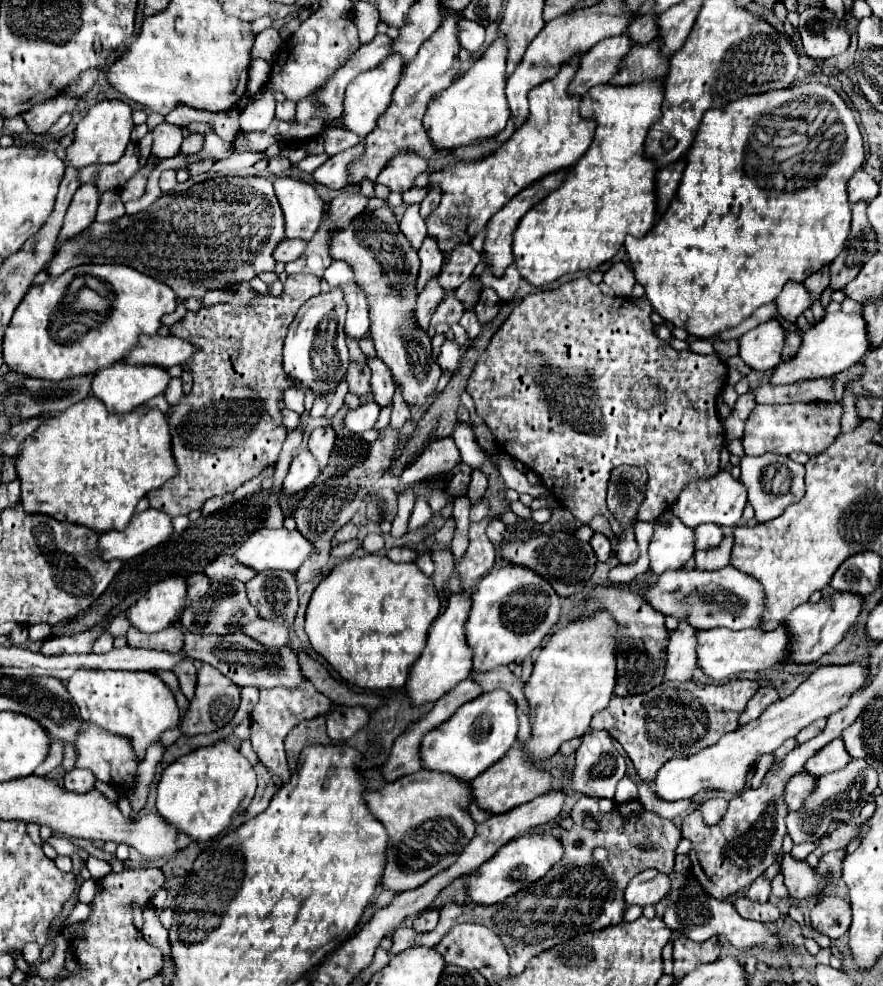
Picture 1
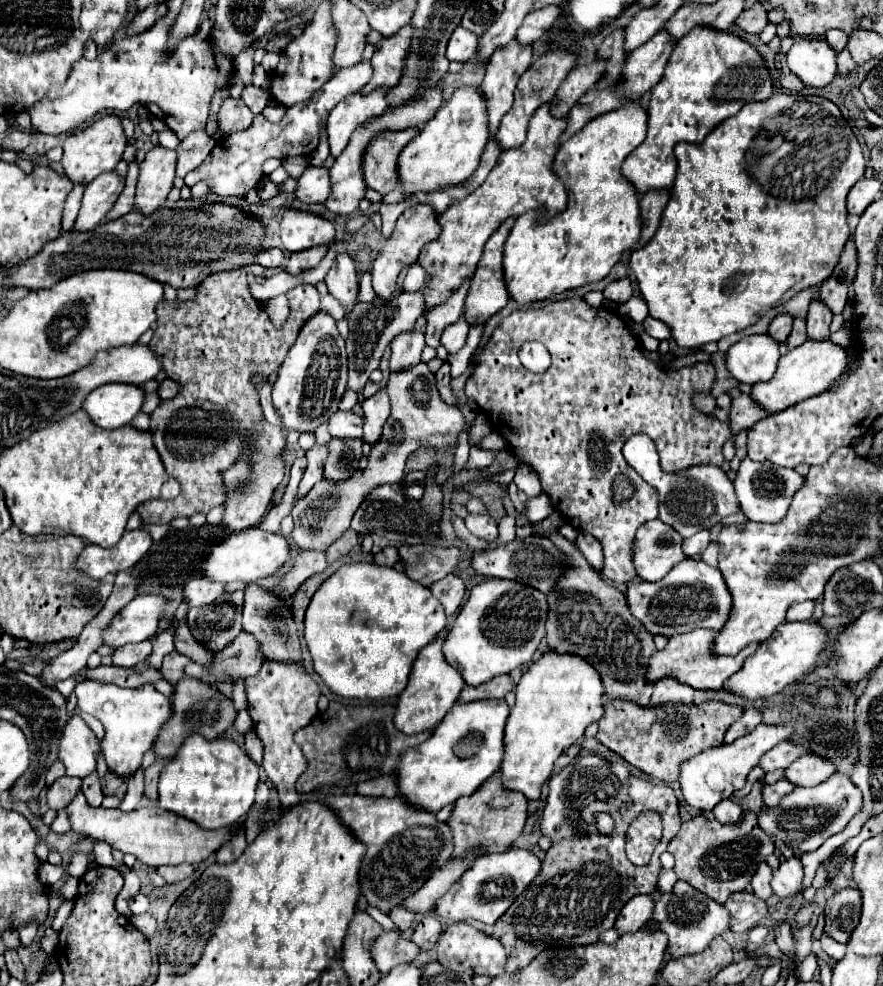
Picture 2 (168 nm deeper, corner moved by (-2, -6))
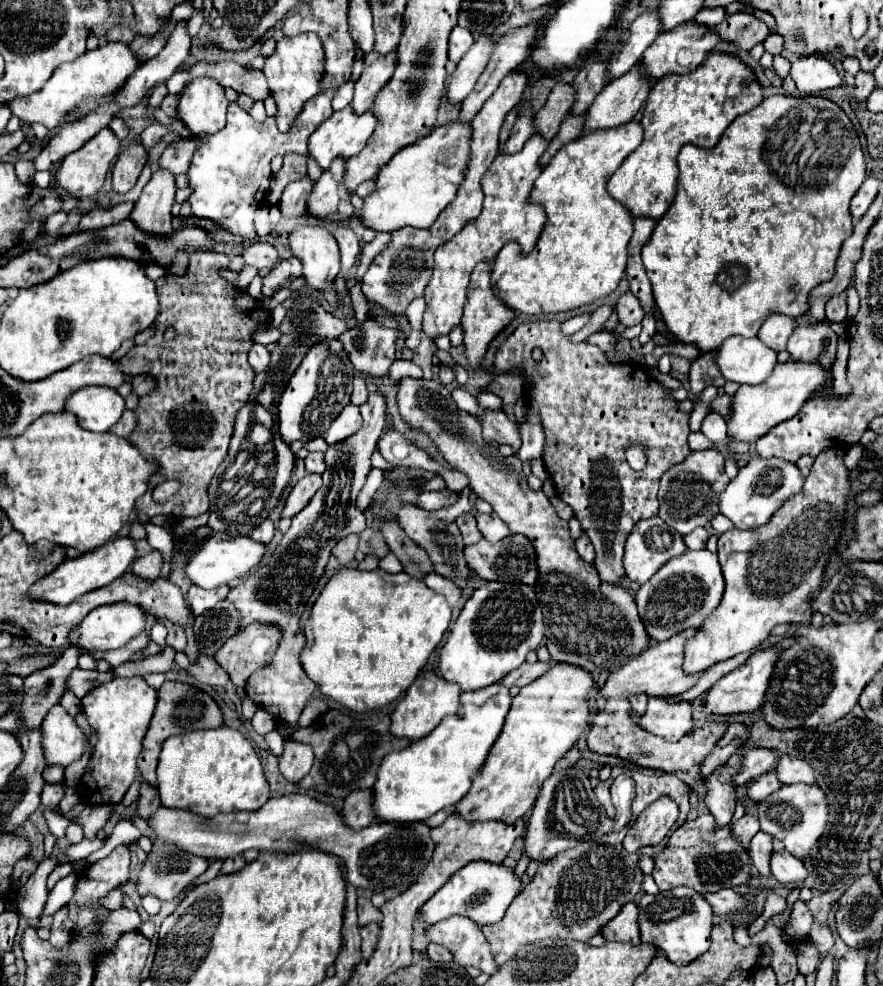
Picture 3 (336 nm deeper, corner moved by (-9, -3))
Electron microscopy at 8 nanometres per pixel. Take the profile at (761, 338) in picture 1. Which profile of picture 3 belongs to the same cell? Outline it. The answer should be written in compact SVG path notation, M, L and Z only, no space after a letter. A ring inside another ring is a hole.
M733 335L719 345L715 363L727 381L757 385L771 375L777 365L777 353L757 337L745 339Z

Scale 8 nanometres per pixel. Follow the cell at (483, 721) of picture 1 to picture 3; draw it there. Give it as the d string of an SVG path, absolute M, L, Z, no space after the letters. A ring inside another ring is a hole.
M501 683L477 691L461 693L459 709L455 715L443 719L443 723L439 723L439 727L435 727L435 731L431 731L423 739L413 741L411 745L407 745L397 753L387 755L387 759L383 759L383 763L379 765L377 781L373 785L375 819L391 819L391 823L417 823L417 821L425 821L427 817L435 815L441 809L451 809L455 803L459 803L471 787L471 777L479 771L491 745L499 737L509 705L511 705L509 689L503 687Z

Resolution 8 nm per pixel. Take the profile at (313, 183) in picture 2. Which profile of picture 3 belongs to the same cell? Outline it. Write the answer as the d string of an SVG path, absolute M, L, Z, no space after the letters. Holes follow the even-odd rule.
M299 179L299 181L293 181L289 183L285 189L283 189L283 195L279 199L279 209L283 213L283 217L291 219L291 217L297 217L297 215L303 215L303 209L305 209L305 201L307 201L307 195L311 193L313 189L313 183L309 179Z

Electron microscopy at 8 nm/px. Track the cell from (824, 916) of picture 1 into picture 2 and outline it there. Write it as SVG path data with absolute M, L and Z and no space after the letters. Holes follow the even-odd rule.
M846 888L836 892L824 908L824 932L836 942L846 944L852 930L856 928L860 916L860 892L856 888Z

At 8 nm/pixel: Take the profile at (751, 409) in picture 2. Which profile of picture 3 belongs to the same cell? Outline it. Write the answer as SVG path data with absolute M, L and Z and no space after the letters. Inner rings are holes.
M717 395L717 397L709 403L709 411L727 417L729 411L731 411L731 397L729 397L729 395Z

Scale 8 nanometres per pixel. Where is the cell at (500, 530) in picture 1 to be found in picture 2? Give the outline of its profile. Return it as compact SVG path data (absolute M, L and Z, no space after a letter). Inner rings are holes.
M468 514L468 516L466 516L466 528L468 528L474 536L478 536L478 538L482 538L482 540L486 540L486 542L494 542L494 540L498 538L498 524L496 524L494 518L490 518L490 516Z

